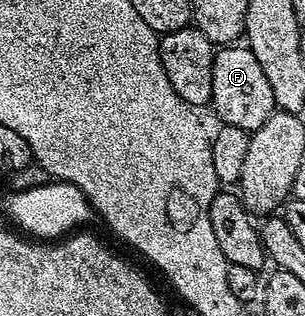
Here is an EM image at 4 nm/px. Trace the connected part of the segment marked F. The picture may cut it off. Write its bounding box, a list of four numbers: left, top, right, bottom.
[210,43,276,131]

